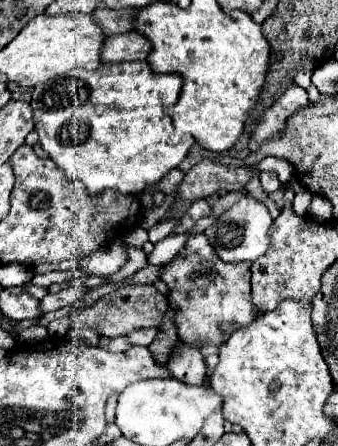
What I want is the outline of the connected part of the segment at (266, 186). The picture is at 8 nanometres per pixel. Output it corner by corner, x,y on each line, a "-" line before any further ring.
261,172
261,186
267,194
273,194
275,190
281,188
281,182
277,180
275,172

